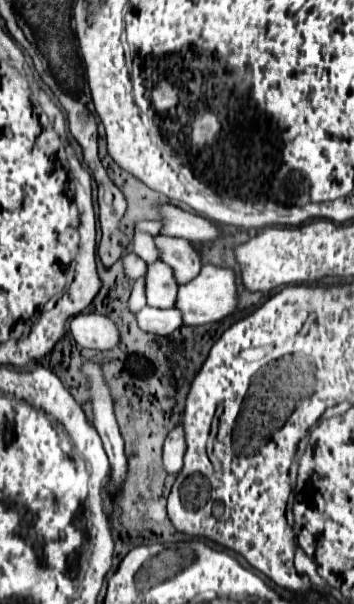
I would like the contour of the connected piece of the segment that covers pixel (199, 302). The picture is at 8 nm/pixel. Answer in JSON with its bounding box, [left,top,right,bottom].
[174,265,238,325]

